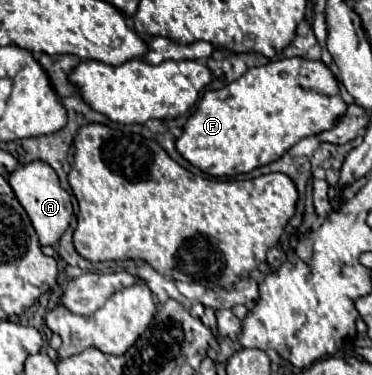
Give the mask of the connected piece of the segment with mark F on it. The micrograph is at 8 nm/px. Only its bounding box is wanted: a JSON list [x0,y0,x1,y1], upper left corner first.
[175,58,345,176]

